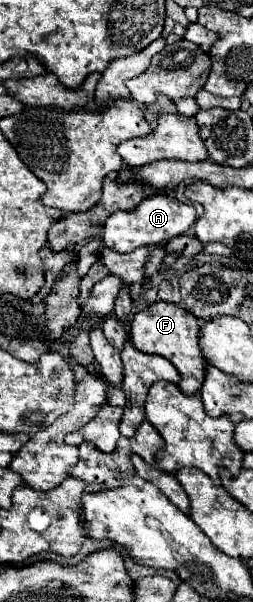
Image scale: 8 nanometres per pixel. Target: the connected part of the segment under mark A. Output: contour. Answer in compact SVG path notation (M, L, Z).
M156 193L150 197L144 197L140 205L132 211L118 211L110 215L104 223L104 245L110 249L116 249L120 253L132 251L142 245L156 245L160 241L168 241L172 237L178 237L186 233L196 221L196 211L192 205L186 205L174 197L168 197L164 193Z

